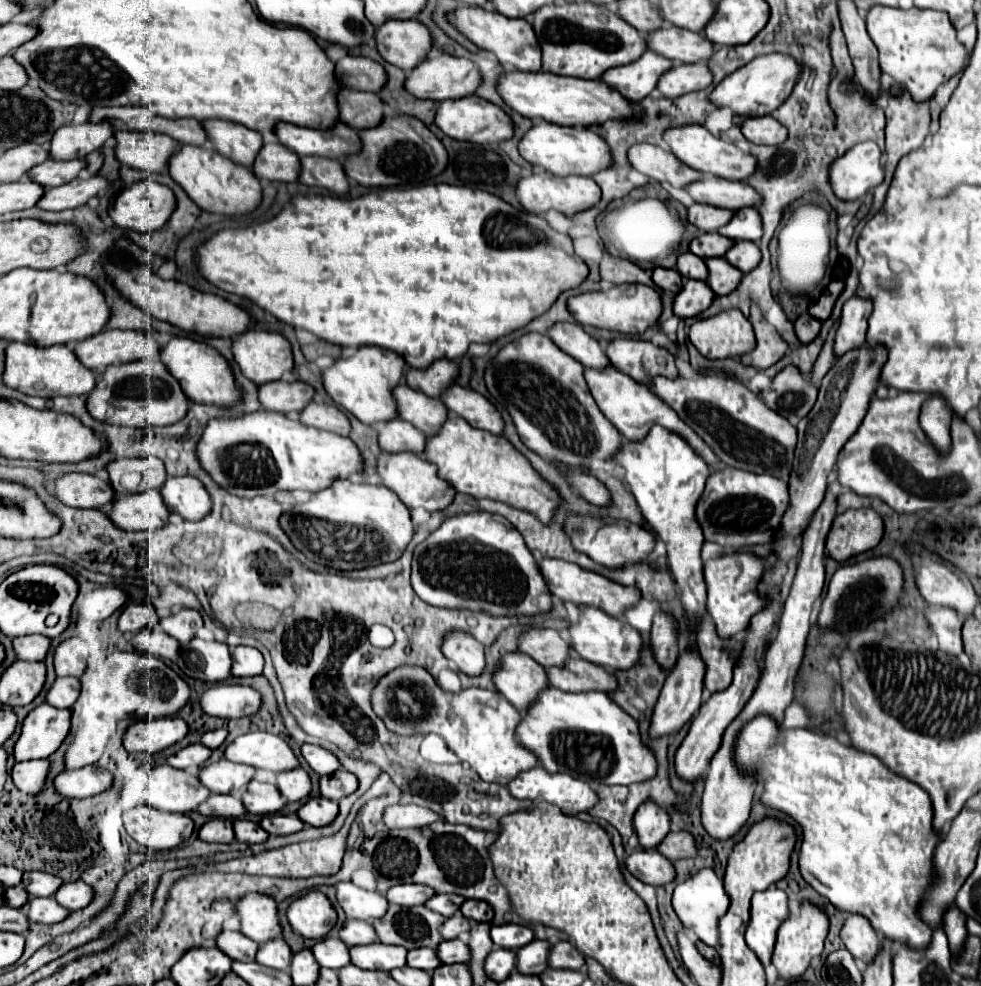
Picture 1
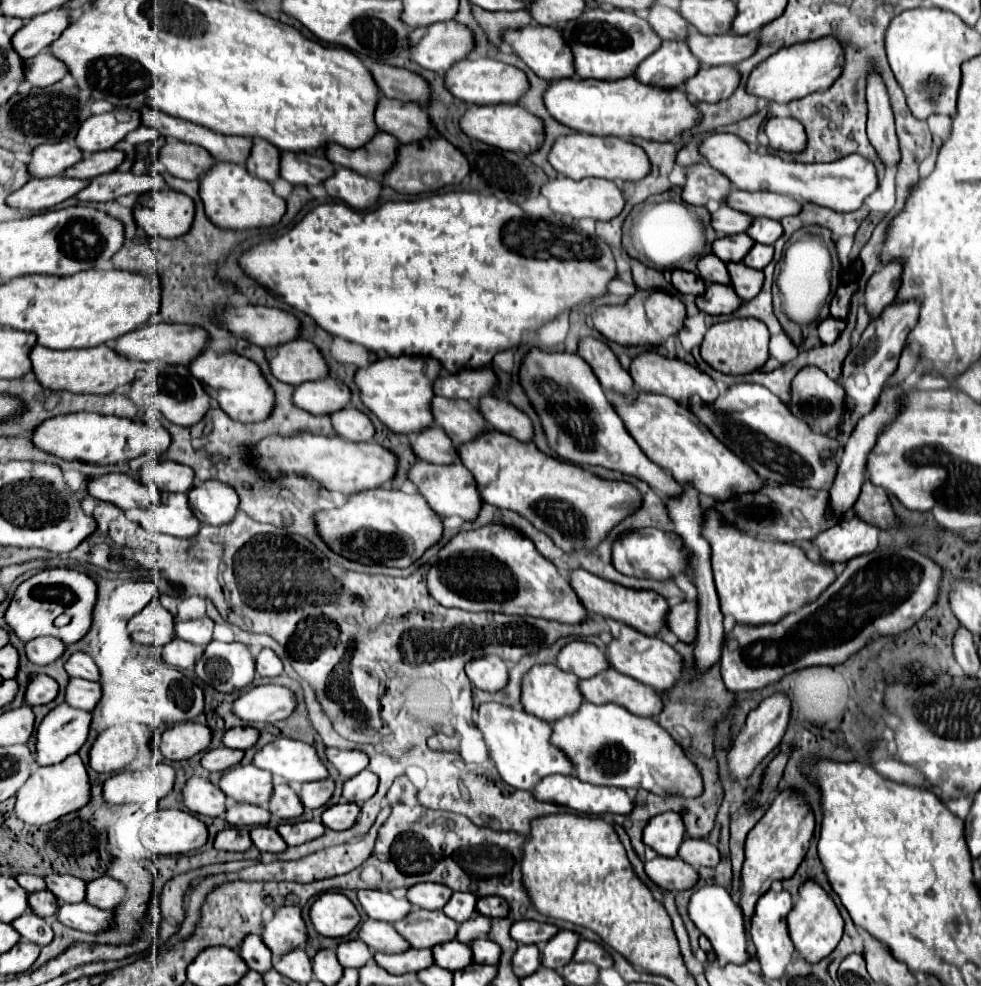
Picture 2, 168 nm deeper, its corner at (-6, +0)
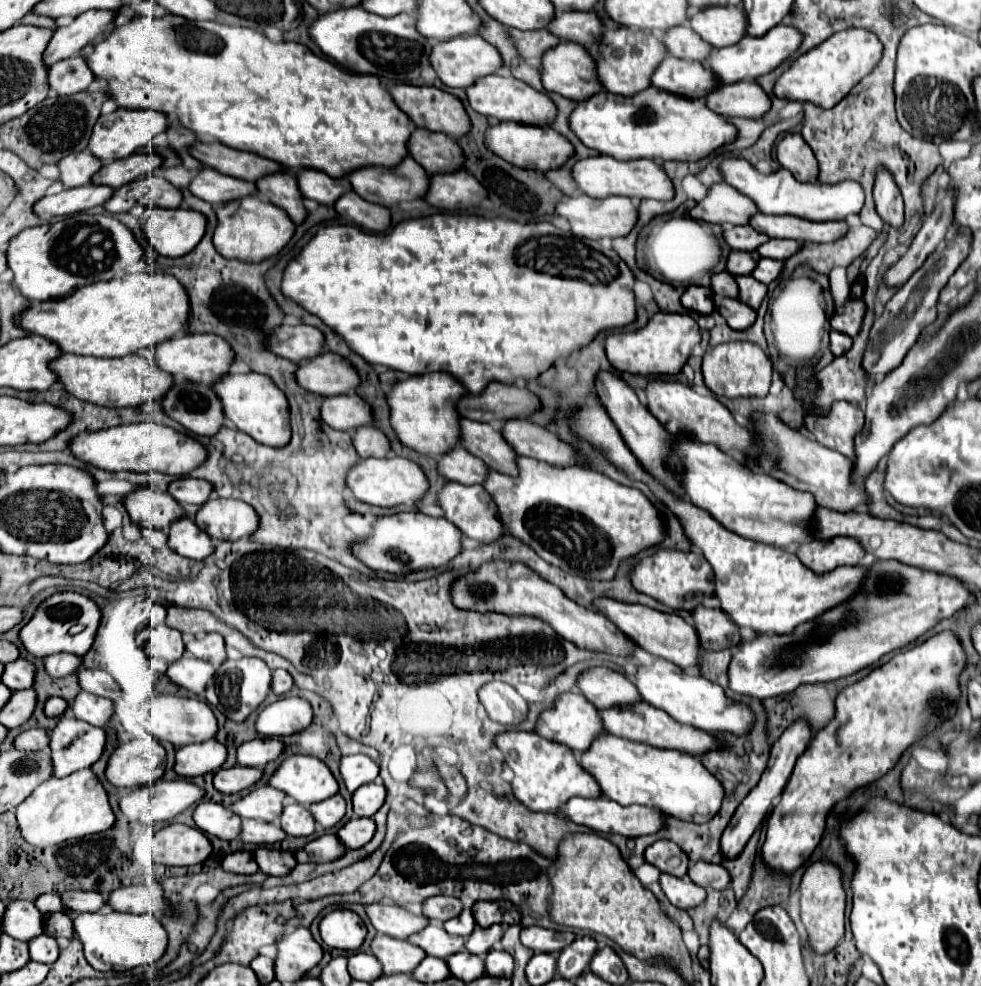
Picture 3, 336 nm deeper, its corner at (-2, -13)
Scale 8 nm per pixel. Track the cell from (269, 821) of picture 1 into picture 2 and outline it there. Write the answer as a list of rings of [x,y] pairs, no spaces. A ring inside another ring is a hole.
[[[288,822],[280,824],[276,830],[280,832],[280,836],[288,846],[296,846],[322,836],[326,828],[322,822]]]

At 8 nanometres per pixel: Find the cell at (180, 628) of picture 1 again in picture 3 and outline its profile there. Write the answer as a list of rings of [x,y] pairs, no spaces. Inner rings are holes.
[[[208,633],[204,637],[198,637],[190,643],[186,643],[186,651],[198,659],[212,663],[214,667],[220,667],[220,663],[224,663],[224,659],[226,659],[224,637],[218,633]]]

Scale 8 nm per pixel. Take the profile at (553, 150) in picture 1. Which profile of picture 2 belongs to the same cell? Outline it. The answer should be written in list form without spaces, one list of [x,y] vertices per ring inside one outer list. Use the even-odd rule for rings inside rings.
[[[572,132],[568,136],[558,136],[548,154],[552,168],[572,180],[582,180],[588,176],[606,178],[606,180],[640,180],[648,174],[650,162],[640,146],[618,138],[618,136],[594,136],[584,132]]]

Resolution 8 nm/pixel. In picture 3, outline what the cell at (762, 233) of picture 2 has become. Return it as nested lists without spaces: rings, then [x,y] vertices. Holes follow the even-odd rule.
[[[770,239],[768,243],[758,247],[758,253],[762,257],[770,257],[770,259],[778,259],[778,261],[786,261],[796,251],[800,251],[800,243],[790,241],[790,239]]]

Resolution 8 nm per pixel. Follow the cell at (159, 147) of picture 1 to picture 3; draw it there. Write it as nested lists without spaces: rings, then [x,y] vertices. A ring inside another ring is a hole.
[[[204,167],[188,187],[196,197],[200,197],[212,205],[228,203],[228,199],[242,199],[244,195],[256,193],[254,183],[222,175],[210,167]]]

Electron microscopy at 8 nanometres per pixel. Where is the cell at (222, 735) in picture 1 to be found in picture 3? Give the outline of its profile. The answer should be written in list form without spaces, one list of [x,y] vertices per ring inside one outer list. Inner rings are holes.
[[[258,737],[238,747],[238,763],[250,767],[266,767],[284,753],[284,743],[276,737]]]

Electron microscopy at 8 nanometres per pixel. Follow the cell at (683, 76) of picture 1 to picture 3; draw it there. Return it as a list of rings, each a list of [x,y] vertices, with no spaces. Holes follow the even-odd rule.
[[[738,81],[732,85],[718,85],[708,93],[706,103],[712,111],[724,117],[760,119],[770,111],[770,97],[756,81]]]

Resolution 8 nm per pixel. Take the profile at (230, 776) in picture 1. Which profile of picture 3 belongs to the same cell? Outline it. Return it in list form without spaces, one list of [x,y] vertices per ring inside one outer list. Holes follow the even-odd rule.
[[[256,785],[256,787],[250,789],[248,795],[244,795],[240,801],[232,803],[230,809],[232,809],[236,815],[240,815],[242,819],[256,819],[256,821],[266,821],[266,823],[278,823],[280,811],[284,809],[284,805],[282,805],[284,797],[286,797],[284,791],[278,791],[278,789],[270,787],[270,785]]]

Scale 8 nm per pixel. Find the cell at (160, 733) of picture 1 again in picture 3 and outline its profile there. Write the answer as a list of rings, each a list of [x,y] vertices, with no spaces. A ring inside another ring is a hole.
[[[216,739],[186,745],[180,747],[180,751],[176,753],[174,771],[182,777],[198,777],[198,775],[214,773],[224,765],[226,755],[228,755],[226,747]]]

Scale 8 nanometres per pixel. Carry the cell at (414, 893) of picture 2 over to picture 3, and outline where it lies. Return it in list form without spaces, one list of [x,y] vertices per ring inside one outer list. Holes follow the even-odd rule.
[[[436,895],[430,897],[424,905],[422,911],[428,919],[440,919],[440,921],[448,921],[454,915],[460,915],[462,911],[462,901],[456,897],[446,897],[446,895]]]

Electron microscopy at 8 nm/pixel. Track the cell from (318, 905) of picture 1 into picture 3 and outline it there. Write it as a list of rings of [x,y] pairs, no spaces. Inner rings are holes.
[[[334,909],[320,921],[322,941],[334,949],[356,951],[366,939],[366,925],[350,909]]]

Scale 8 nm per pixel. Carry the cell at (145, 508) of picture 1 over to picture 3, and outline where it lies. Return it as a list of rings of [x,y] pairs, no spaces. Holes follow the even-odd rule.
[[[182,517],[172,523],[168,531],[168,545],[172,551],[188,559],[206,559],[214,551],[212,539],[200,531],[190,517]]]

